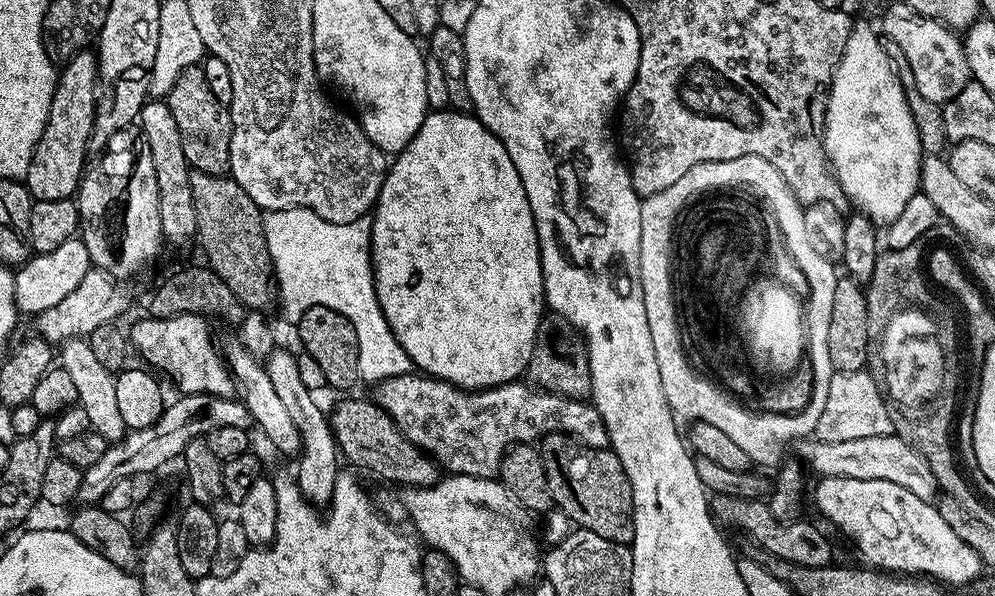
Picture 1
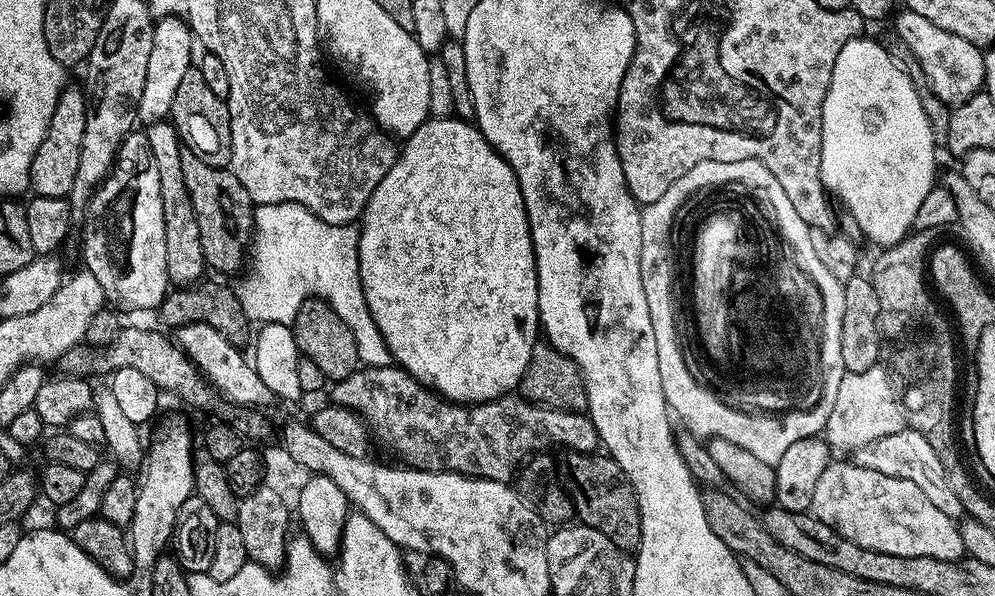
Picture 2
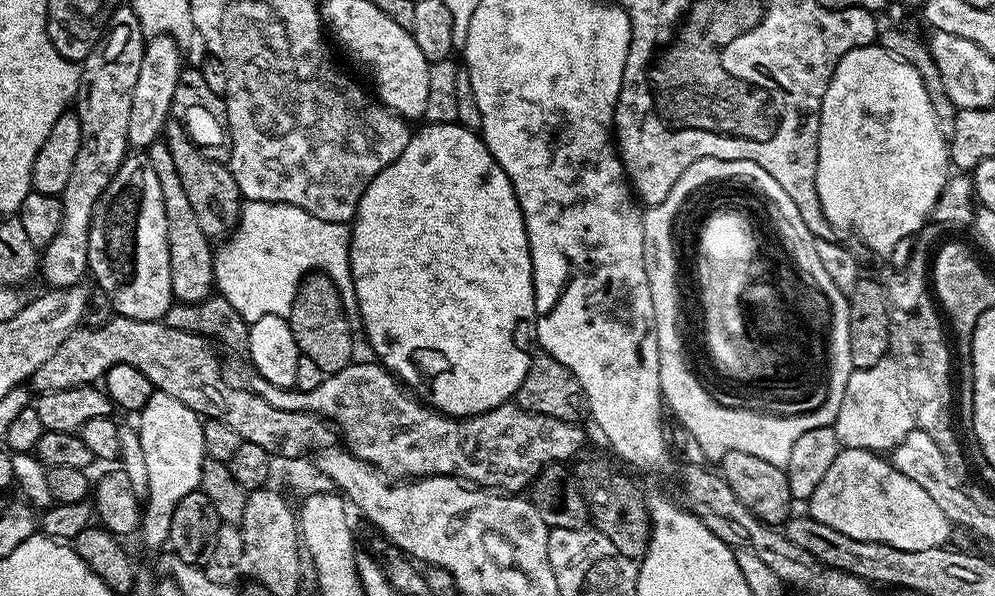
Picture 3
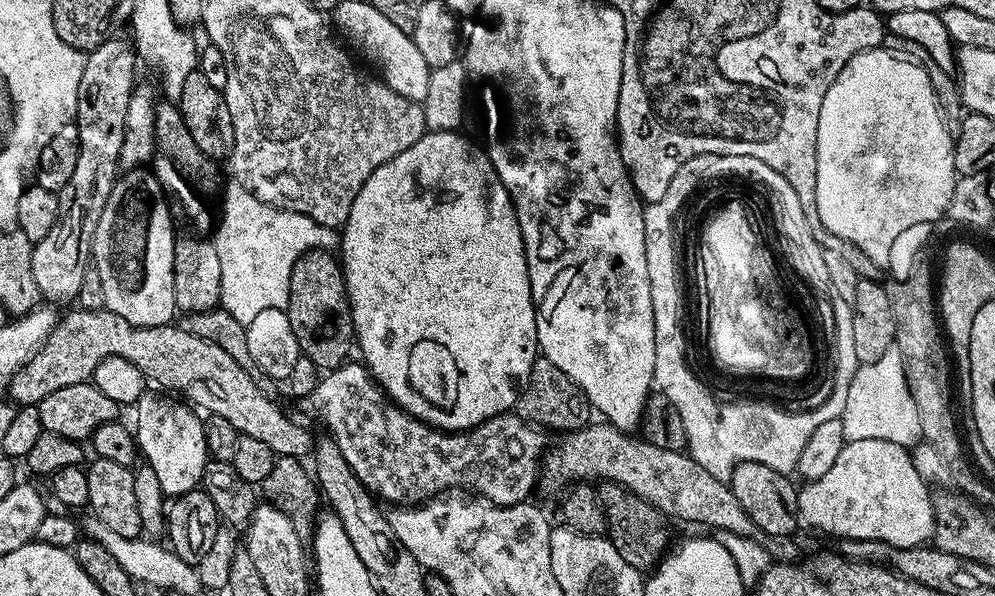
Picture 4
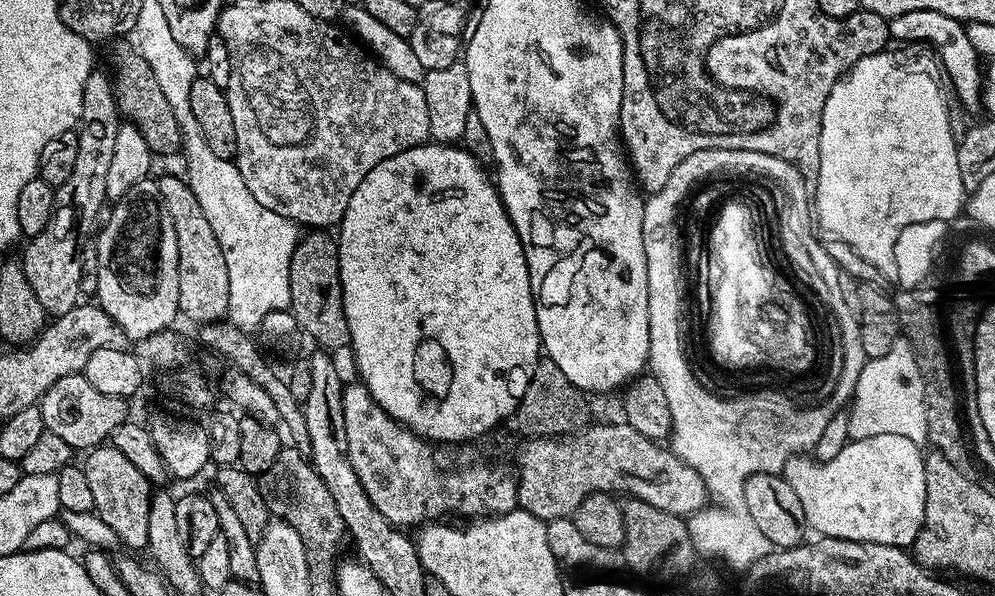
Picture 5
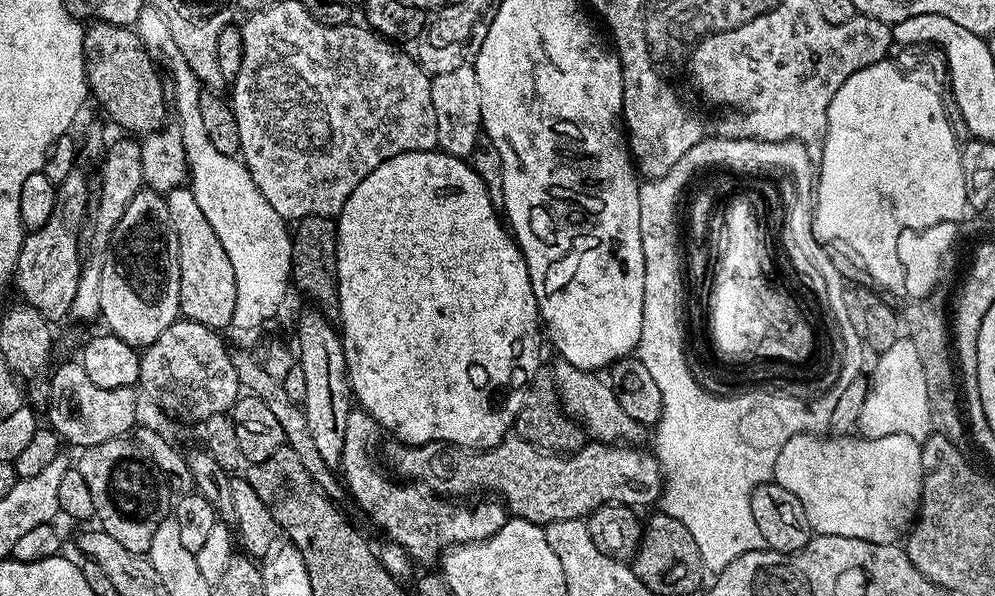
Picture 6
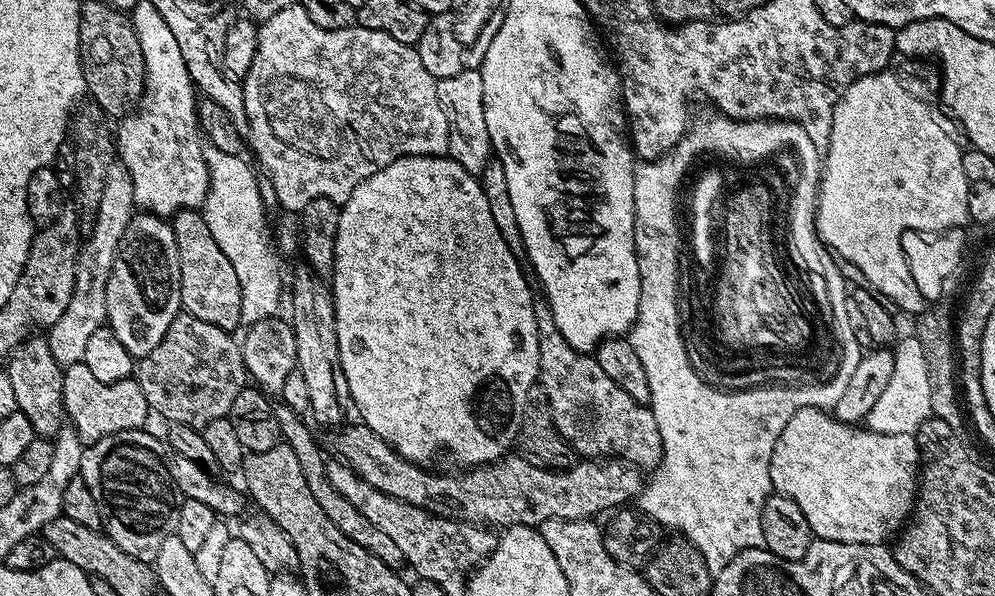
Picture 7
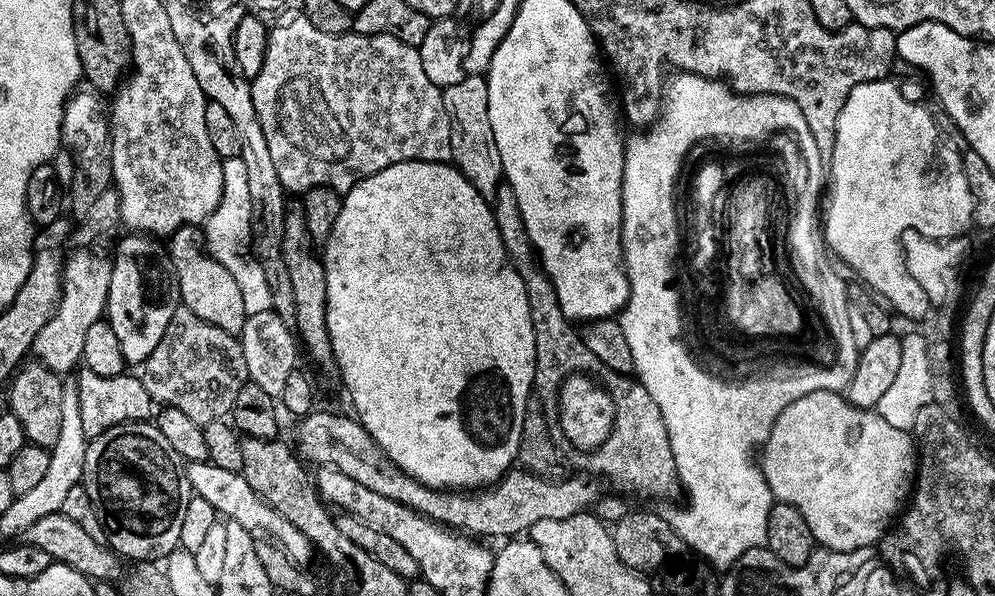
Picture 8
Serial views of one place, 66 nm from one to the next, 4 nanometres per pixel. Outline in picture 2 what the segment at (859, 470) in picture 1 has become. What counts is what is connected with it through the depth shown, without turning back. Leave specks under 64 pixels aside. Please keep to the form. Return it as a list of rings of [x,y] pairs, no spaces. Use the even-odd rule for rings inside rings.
[[[906,426],[896,434],[886,435],[877,442],[867,443],[866,446],[854,450],[852,458],[856,464],[864,469],[876,470],[880,474],[887,474],[890,477],[903,478],[908,482],[914,482],[926,495],[930,497],[937,496],[940,507],[949,516],[956,518],[961,515],[960,502],[951,492],[945,474],[945,467],[942,466],[942,460],[937,451],[930,445],[922,430]]]

